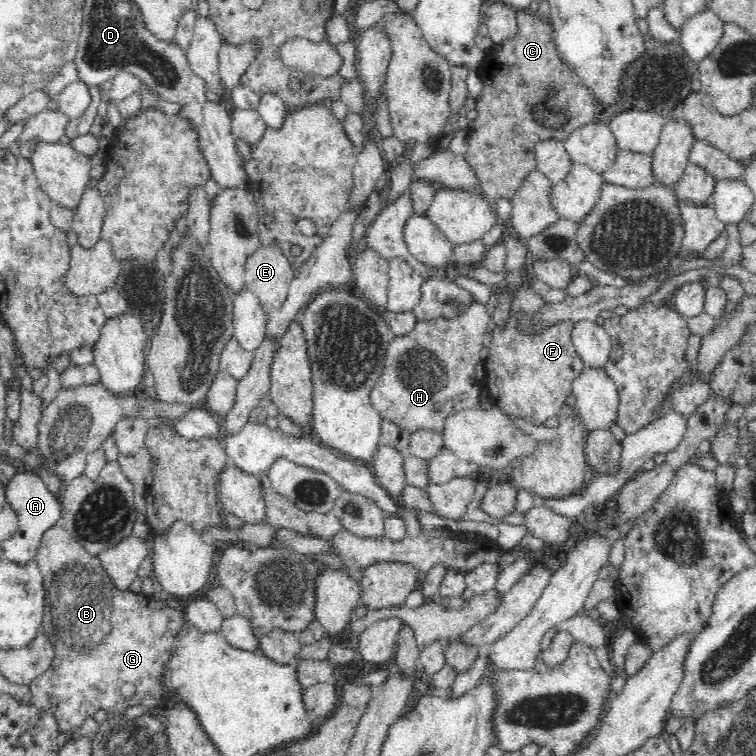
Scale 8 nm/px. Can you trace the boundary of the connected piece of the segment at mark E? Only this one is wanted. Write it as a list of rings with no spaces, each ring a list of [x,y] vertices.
[[[260,245],[246,257],[244,286],[258,296],[259,303],[266,313],[283,303],[287,297],[288,282],[294,277],[294,266],[290,258],[284,256],[284,250],[280,246]]]

